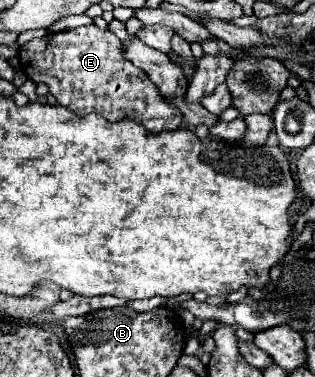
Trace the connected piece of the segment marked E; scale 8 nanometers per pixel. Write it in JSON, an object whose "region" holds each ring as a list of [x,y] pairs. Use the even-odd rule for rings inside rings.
{"region":[[[96,25],[60,31],[48,37],[48,41],[46,37],[34,39],[22,45],[18,57],[22,71],[34,83],[46,83],[56,101],[78,117],[96,111],[108,121],[132,119],[152,133],[182,127],[180,111],[162,99],[144,71],[122,57],[122,47],[114,33],[102,31]]]}

